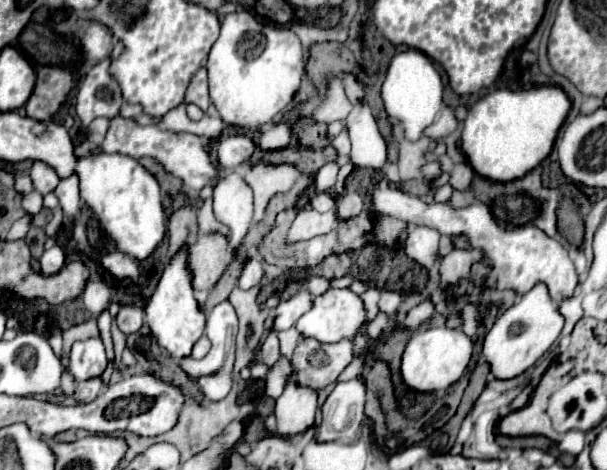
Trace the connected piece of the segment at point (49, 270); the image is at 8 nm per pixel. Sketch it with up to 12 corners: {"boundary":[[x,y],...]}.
{"boundary":[[60,246],[44,250],[40,258],[42,274],[60,272],[66,256]]}

